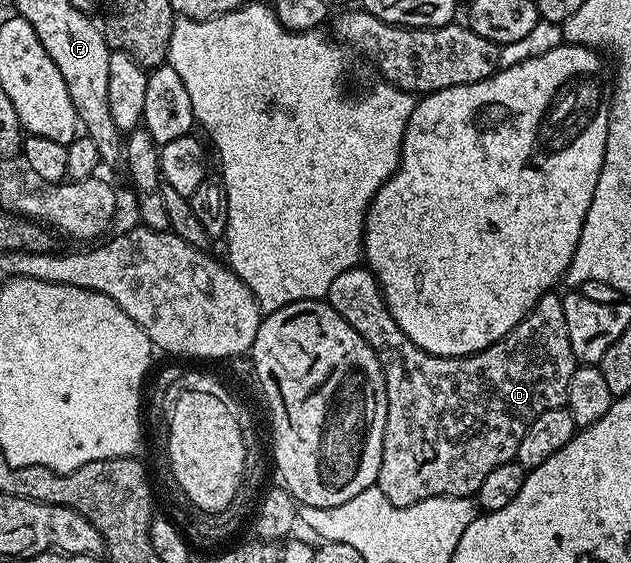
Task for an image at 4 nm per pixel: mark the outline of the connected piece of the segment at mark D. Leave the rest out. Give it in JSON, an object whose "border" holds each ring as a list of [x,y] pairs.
{"border":[[[357,265],[346,269],[346,273],[338,273],[338,277],[334,277],[334,281],[330,281],[326,302],[355,329],[362,337],[362,341],[366,341],[366,345],[370,345],[370,349],[374,349],[374,353],[382,365],[386,397],[388,398],[388,416],[386,417],[384,444],[382,445],[382,465],[376,478],[376,486],[382,489],[382,493],[396,507],[414,505],[418,501],[426,501],[430,497],[438,497],[439,495],[475,496],[482,481],[486,481],[486,476],[492,470],[498,469],[498,465],[506,465],[515,460],[518,445],[522,441],[522,437],[526,437],[526,429],[530,429],[530,425],[534,425],[534,417],[546,413],[546,409],[558,409],[567,404],[570,377],[576,372],[578,364],[570,349],[570,333],[566,329],[566,309],[564,308],[564,300],[559,294],[557,296],[556,293],[543,295],[530,309],[530,313],[526,313],[526,317],[522,321],[518,321],[518,325],[514,325],[514,329],[510,329],[510,333],[506,333],[506,337],[502,337],[494,345],[490,345],[473,355],[450,357],[449,359],[441,355],[426,353],[418,345],[414,345],[414,341],[410,341],[410,337],[406,337],[406,333],[402,333],[402,329],[398,329],[398,321],[394,321],[394,317],[386,305],[380,283],[376,280],[376,274],[369,271],[367,266]]]}

